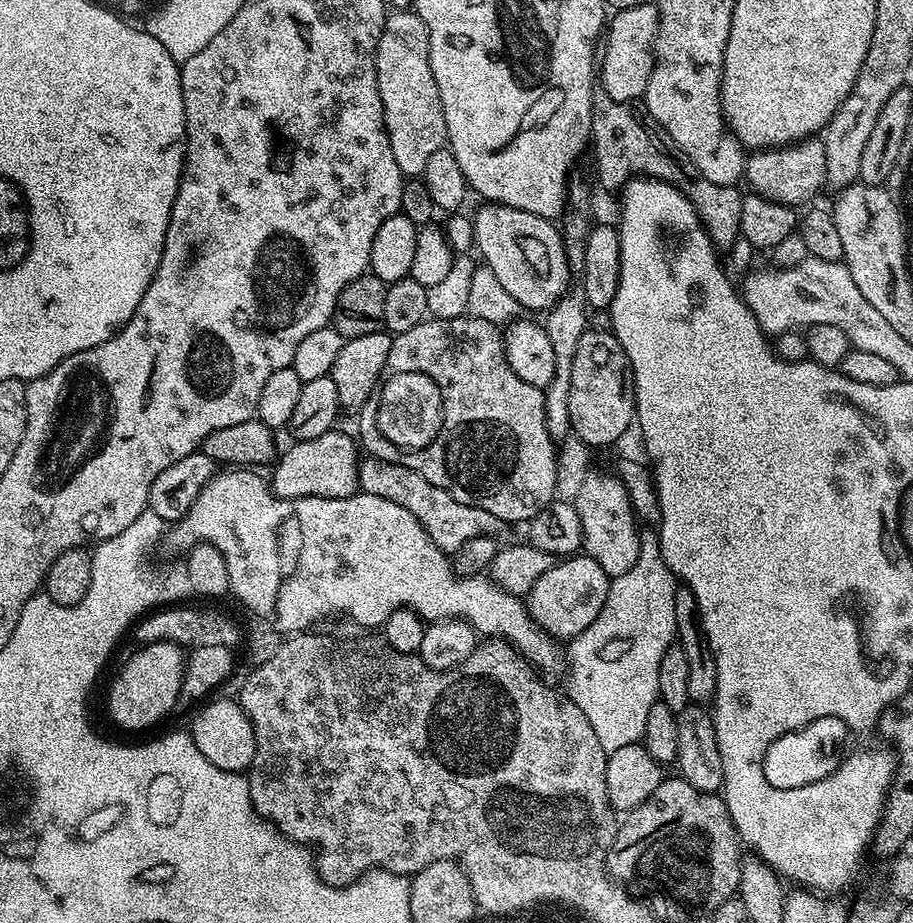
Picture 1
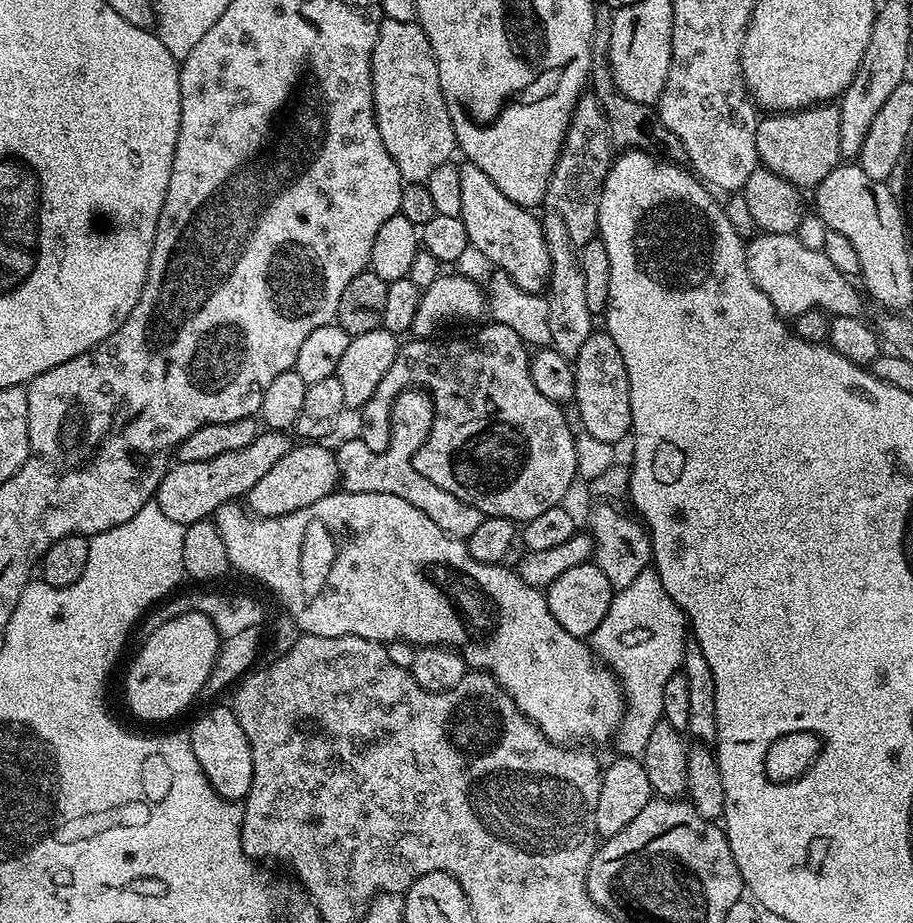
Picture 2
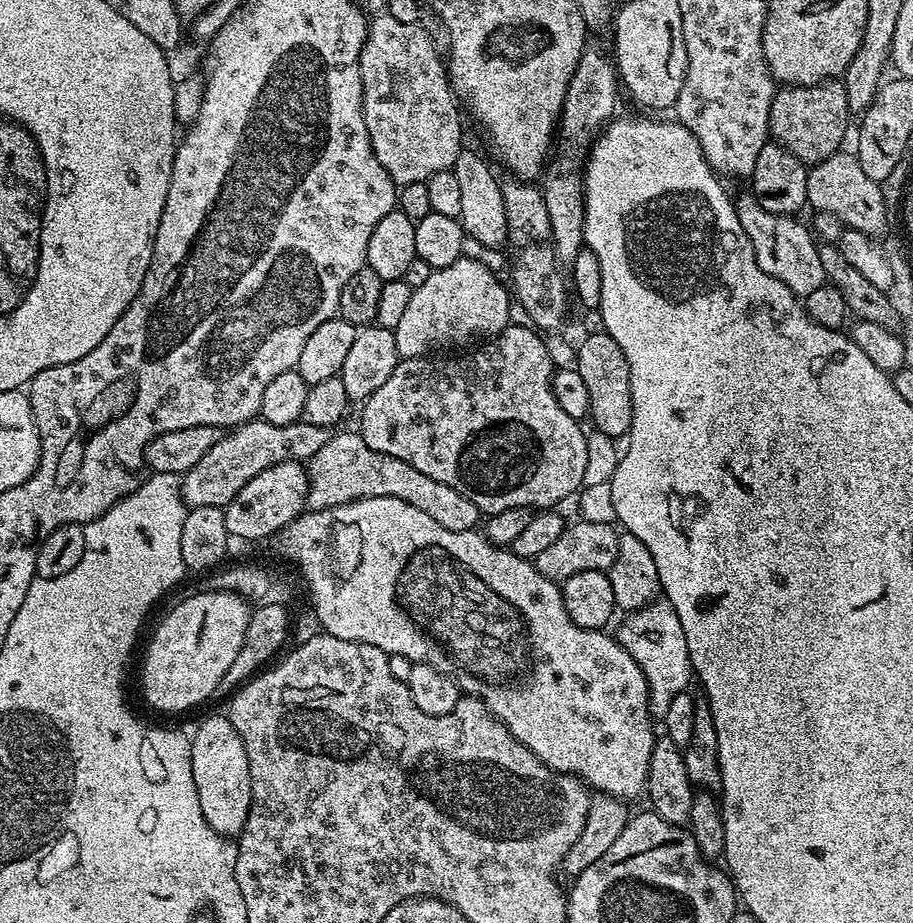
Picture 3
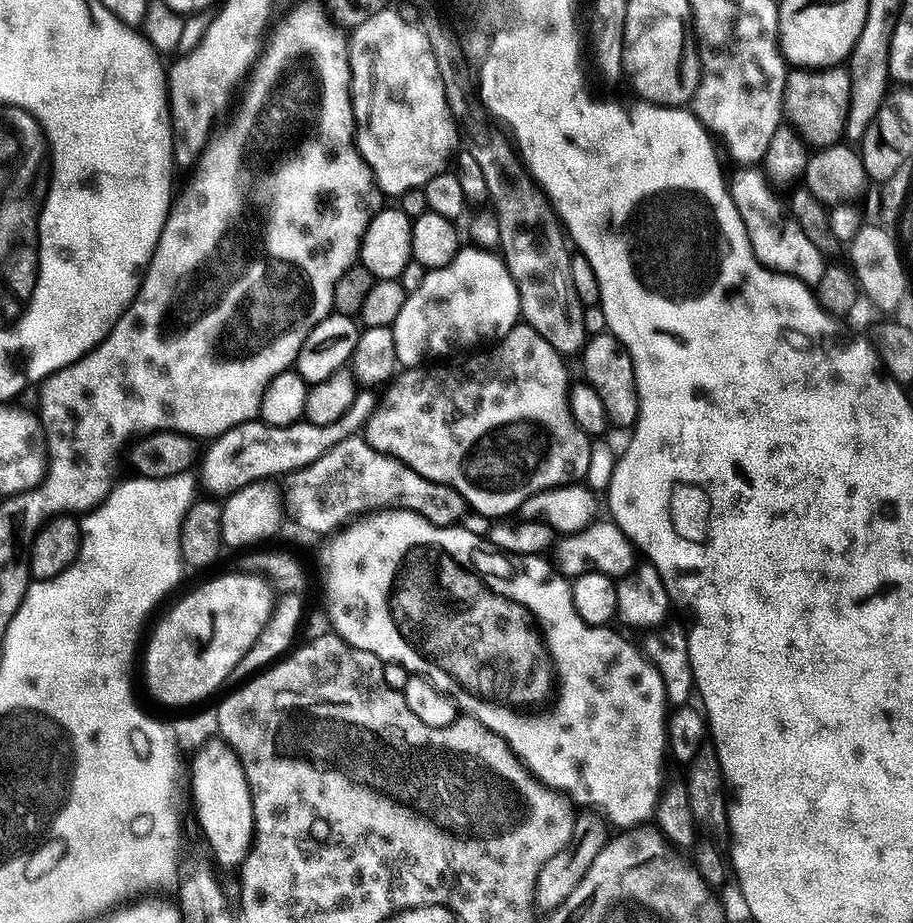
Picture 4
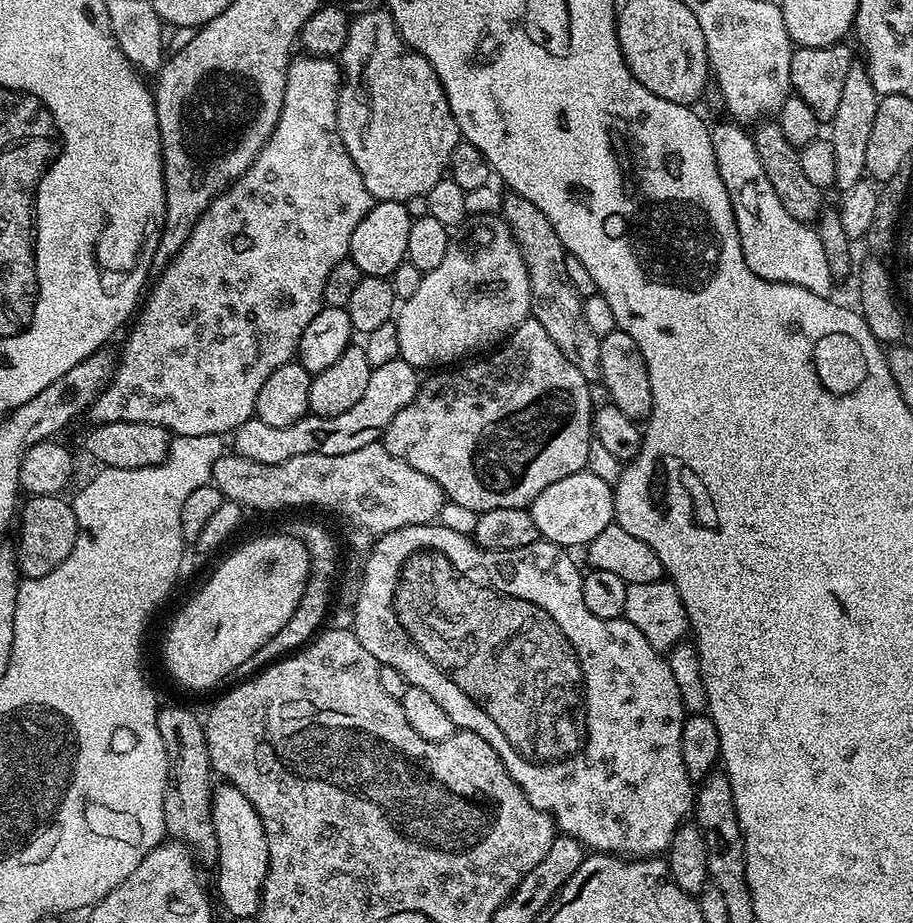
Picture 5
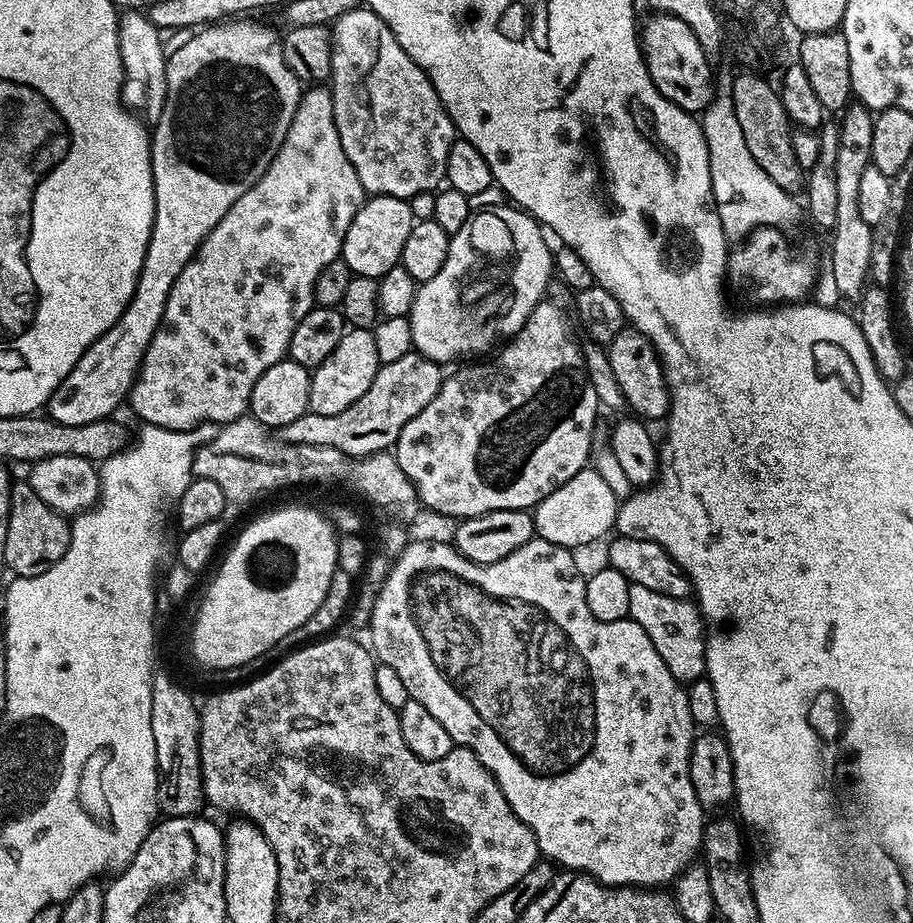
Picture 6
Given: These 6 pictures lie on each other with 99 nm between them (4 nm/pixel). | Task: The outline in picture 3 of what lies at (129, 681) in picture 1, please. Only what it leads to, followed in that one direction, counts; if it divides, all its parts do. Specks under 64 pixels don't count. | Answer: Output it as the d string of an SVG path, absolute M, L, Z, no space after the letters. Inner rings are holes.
M196 590L193 596L178 601L153 630L152 637L148 640L148 649L144 652L144 665L140 668L140 688L144 691L145 702L160 712L184 712L187 708L198 707L203 700L213 699L218 682L222 682L222 674L230 670L234 658L238 658L238 650L242 650L249 615L248 600L232 591Z

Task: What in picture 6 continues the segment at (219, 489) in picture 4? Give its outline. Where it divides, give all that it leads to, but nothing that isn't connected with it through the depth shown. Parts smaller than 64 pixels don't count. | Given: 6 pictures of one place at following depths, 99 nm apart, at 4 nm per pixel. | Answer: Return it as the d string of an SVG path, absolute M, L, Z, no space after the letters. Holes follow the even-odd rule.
M413 350L398 358L398 362L381 364L374 374L374 382L370 382L370 390L366 390L366 394L362 394L354 406L346 406L342 414L306 411L302 418L294 418L290 426L279 429L279 439L285 444L333 448L357 458L375 452L387 452L402 434L402 426L406 426L410 418L422 414L422 410L430 406L444 377L441 365Z

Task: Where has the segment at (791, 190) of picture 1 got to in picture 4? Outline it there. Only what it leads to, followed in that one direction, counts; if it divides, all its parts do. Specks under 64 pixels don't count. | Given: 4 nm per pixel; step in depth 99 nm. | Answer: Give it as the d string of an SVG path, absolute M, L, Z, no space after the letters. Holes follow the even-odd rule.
M844 66L789 71L784 83L784 120L813 149L837 143L844 136L850 78Z

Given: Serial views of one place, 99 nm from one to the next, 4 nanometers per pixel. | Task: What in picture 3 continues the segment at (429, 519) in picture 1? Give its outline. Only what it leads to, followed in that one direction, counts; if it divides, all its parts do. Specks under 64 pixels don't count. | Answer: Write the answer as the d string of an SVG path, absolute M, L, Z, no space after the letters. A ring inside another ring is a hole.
M337 431L307 461L308 469L308 503L307 507L313 512L326 510L334 506L349 504L355 500L366 498L402 498L402 502L410 502L410 506L418 506L418 510L430 514L438 526L446 526L446 530L455 532L473 531L481 523L482 513L466 494L458 494L454 486L446 486L446 482L434 482L434 478L426 478L422 470L414 470L410 462L402 462L402 458L380 460L378 450L370 450L360 437L359 431ZM477 523L477 524L476 524Z

